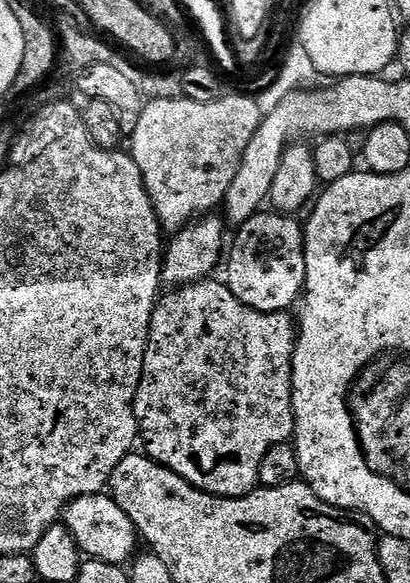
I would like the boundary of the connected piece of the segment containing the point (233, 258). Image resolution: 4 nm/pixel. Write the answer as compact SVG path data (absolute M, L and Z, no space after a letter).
M260 212L249 219L246 224L238 227L234 231L235 243L231 246L231 255L226 255L225 266L227 262L227 278L225 284L241 304L253 308L257 312L266 314L278 314L280 312L290 311L291 305L300 301L307 285L307 269L305 268L305 240L303 231L305 229L302 221L298 217L290 214L281 214L278 212Z

